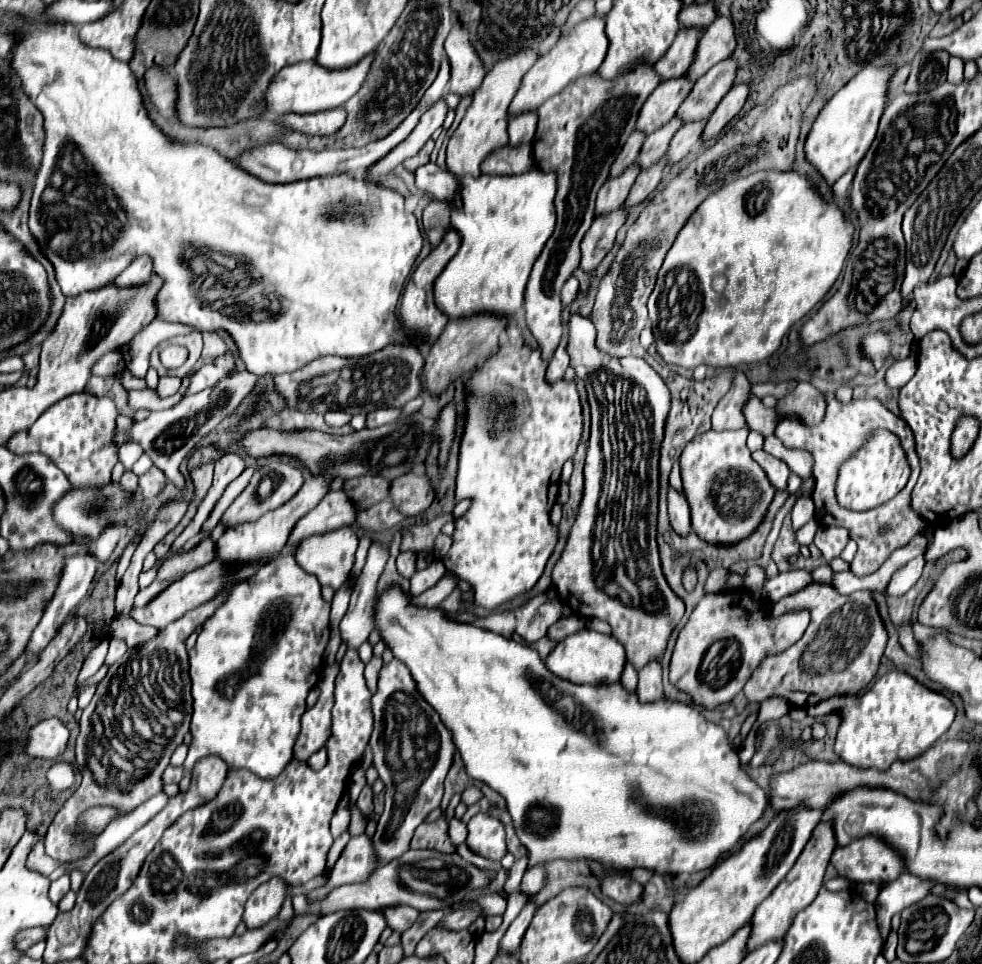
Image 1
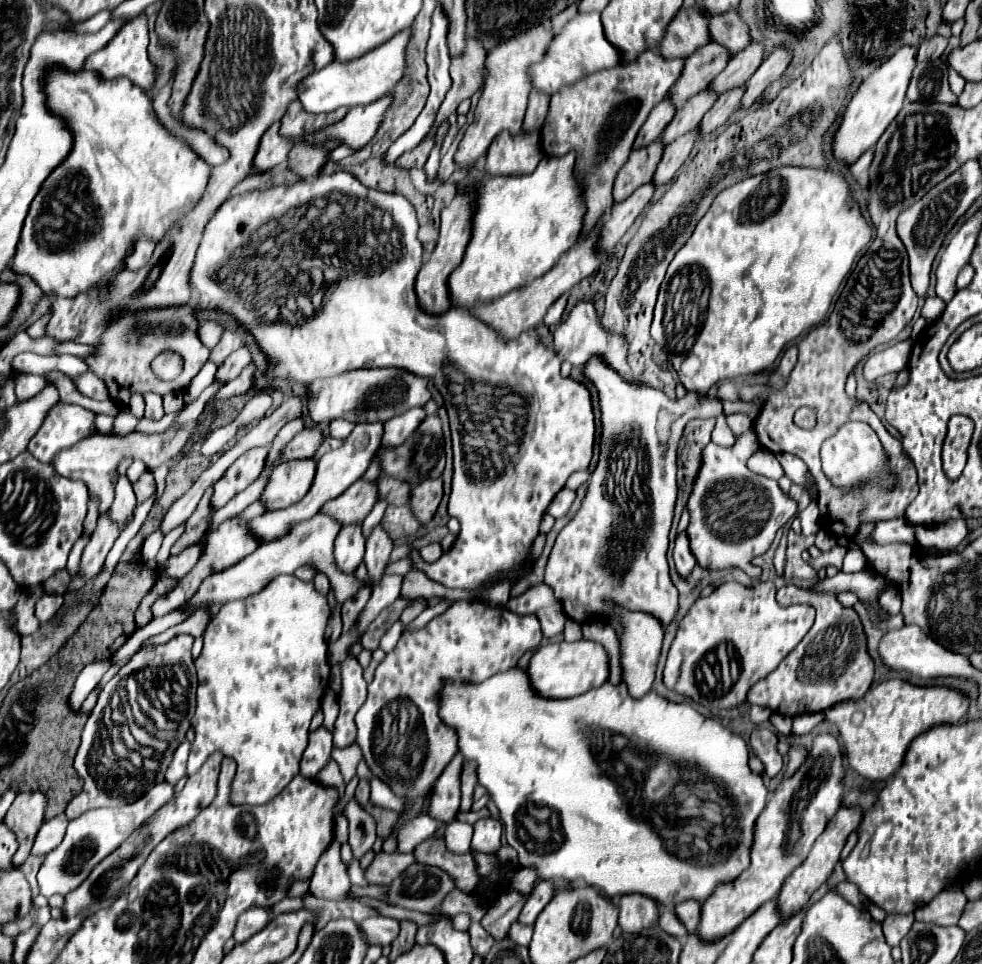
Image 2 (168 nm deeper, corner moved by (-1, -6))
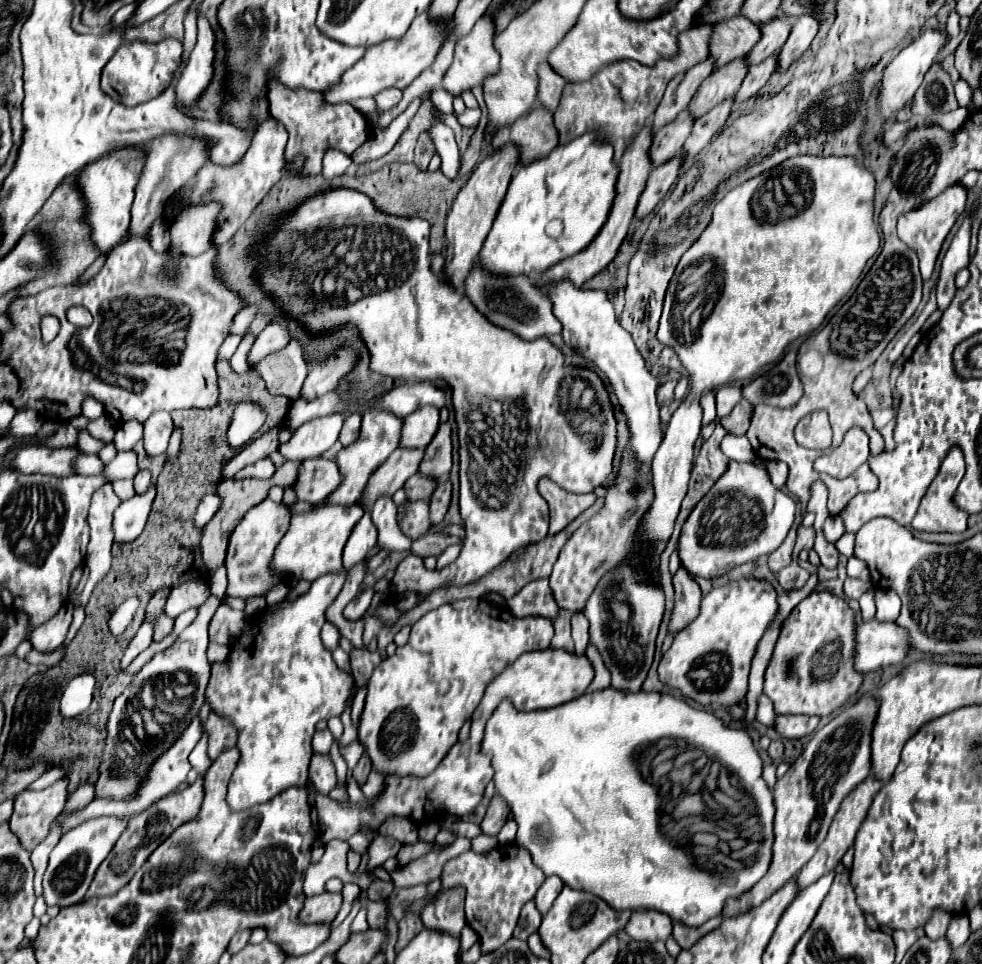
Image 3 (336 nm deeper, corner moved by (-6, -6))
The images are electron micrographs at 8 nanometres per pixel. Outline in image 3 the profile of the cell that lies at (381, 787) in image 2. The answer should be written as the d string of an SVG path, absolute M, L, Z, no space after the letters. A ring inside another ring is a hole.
M372 771L370 777L368 777L368 781L361 787L364 795L366 795L368 799L372 799L372 801L378 799L378 797L384 793L384 789L386 789L386 779L384 779L384 775L380 775L378 771Z

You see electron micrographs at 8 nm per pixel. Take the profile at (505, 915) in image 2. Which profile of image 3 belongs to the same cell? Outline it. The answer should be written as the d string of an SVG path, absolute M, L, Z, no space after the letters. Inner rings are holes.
M528 901L528 903L522 907L518 925L516 925L516 929L514 929L514 937L520 937L522 941L526 941L530 933L536 933L536 931L538 931L540 921L542 921L542 915L538 913L534 901Z

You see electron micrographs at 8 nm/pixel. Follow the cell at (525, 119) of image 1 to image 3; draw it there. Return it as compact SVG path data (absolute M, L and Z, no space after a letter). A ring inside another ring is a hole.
M548 63L540 65L538 69L538 77L540 77L540 85L538 85L538 103L548 109L548 111L556 111L556 105L560 103L562 97L562 89L566 85L566 81L552 73L552 67Z

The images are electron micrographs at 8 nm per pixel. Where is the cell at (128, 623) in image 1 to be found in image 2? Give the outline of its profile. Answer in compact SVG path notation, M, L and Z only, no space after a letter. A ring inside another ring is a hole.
M199 609L197 613L193 613L181 625L175 625L171 629L167 629L165 633L161 633L161 635L151 637L149 641L145 641L143 647L153 647L153 645L159 645L159 643L167 643L173 635L179 635L179 633L191 633L193 637L203 637L203 631L207 629L209 621L211 621L211 611L209 609Z

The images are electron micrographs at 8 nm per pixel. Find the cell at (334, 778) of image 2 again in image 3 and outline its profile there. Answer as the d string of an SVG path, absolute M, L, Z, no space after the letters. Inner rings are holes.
M356 833L356 835L352 835L352 837L348 839L348 845L350 845L350 849L354 849L354 851L358 851L358 853L364 853L364 851L368 849L370 841L368 841L362 833Z

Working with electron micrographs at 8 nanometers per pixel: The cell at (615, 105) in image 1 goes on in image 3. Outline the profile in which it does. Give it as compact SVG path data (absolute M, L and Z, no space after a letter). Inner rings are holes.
M696 25L680 33L676 57L660 59L652 67L638 61L616 61L600 69L588 81L566 83L559 106L554 112L554 125L560 133L560 143L568 143L576 133L582 133L584 129L596 131L600 143L610 143L614 147L614 163L620 163L620 157L624 155L624 149L628 149L632 137L656 111L656 105L660 103L668 81L672 81L676 73L684 73L684 69L692 69L692 65L708 57L710 33L712 25Z

